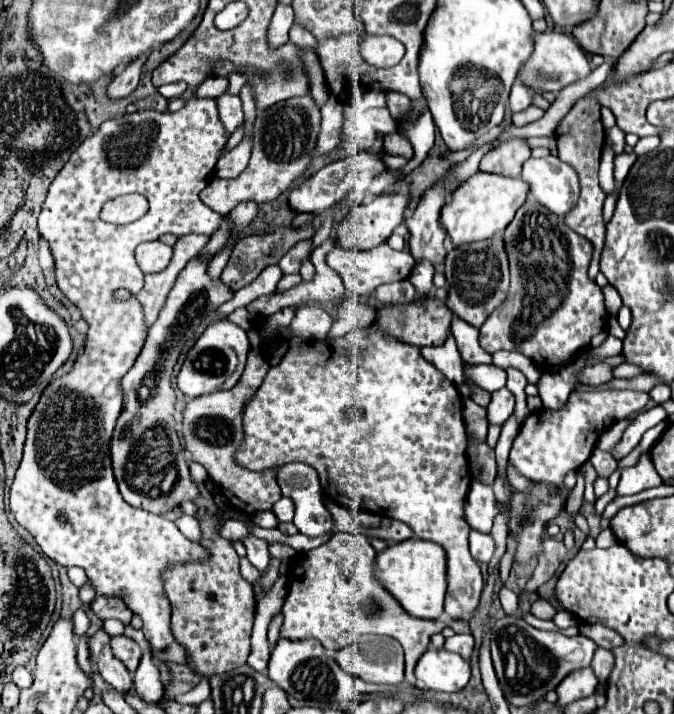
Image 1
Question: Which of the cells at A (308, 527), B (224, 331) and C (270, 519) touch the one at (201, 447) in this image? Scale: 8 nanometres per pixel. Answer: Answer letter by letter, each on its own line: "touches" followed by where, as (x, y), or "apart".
A: touches (277, 482)
B: touches (239, 377)
C: touches (261, 510)

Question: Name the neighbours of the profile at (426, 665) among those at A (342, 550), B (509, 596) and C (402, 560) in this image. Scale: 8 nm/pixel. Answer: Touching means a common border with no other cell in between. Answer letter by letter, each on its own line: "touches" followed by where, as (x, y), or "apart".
A: touches (415, 667)
B: apart
C: apart

